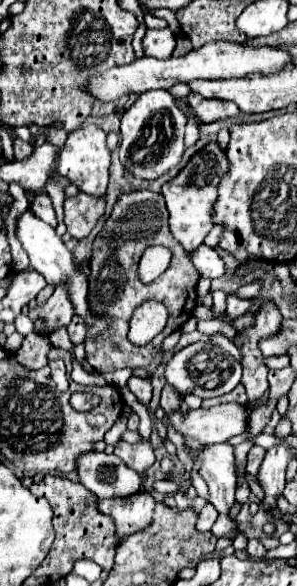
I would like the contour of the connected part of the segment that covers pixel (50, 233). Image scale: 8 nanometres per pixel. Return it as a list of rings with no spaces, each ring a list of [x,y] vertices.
[[[26,209],[18,219],[16,219],[16,237],[18,241],[22,243],[24,251],[28,253],[30,257],[30,269],[42,273],[46,277],[48,283],[52,285],[60,285],[64,281],[70,283],[70,293],[72,293],[72,299],[74,299],[74,307],[76,307],[76,315],[84,317],[84,321],[88,323],[88,335],[100,335],[106,327],[108,327],[108,319],[96,319],[90,311],[88,311],[88,301],[86,301],[86,295],[88,295],[88,281],[84,275],[78,275],[76,273],[76,263],[74,263],[74,257],[72,253],[66,249],[66,245],[62,243],[62,239],[56,235],[54,227],[44,223],[40,217],[36,217],[30,209]]]

